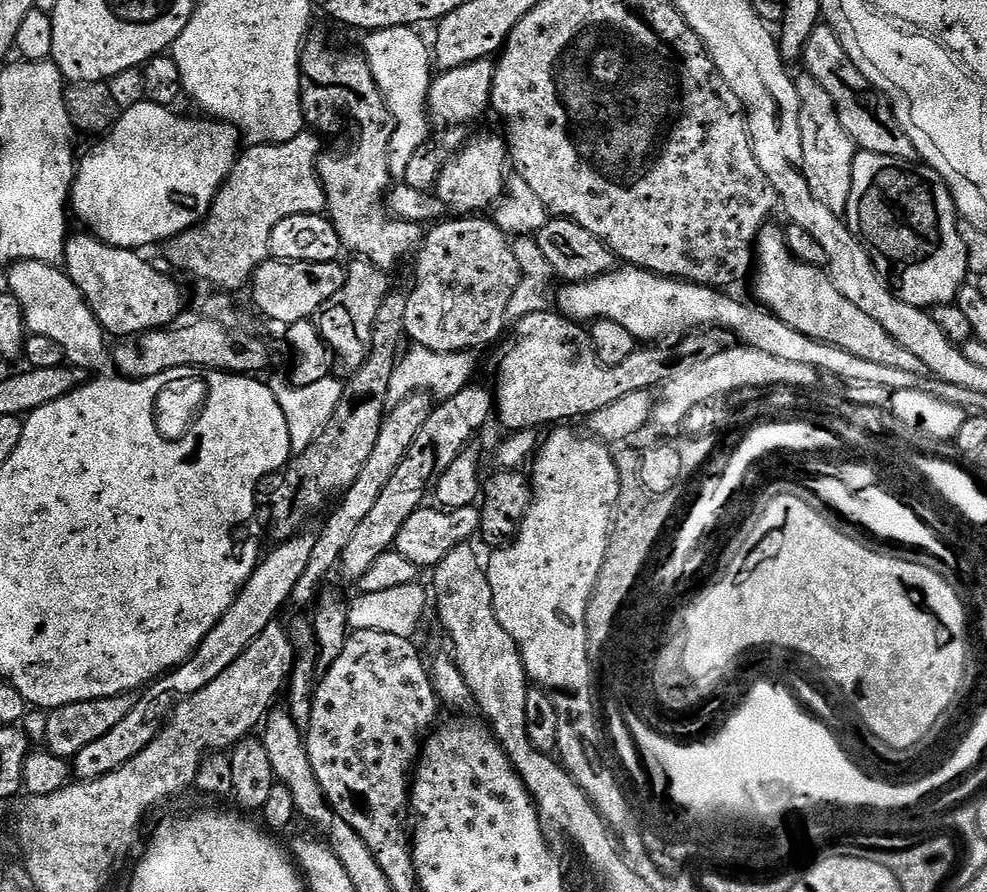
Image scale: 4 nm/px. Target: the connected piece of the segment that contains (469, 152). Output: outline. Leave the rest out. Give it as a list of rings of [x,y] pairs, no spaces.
[[[484,132],[481,136],[465,139],[452,161],[440,169],[434,195],[444,203],[445,209],[456,214],[480,214],[483,208],[491,209],[506,191],[510,179],[508,142],[503,135]]]

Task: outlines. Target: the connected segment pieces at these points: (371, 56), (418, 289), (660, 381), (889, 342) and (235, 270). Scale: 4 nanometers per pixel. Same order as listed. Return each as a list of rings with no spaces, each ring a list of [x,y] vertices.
[[[407,24],[377,28],[365,35],[368,37],[362,45],[362,51],[368,57],[368,65],[374,74],[374,82],[378,82],[378,90],[383,94],[388,112],[396,124],[388,151],[390,174],[396,182],[403,182],[410,157],[430,140],[426,101],[428,88],[434,79],[434,60],[430,55],[429,45],[427,48],[423,38],[416,32],[419,31]]]
[[[464,216],[461,218],[452,218],[450,222],[447,220],[441,221],[433,228],[429,234],[423,237],[421,246],[416,254],[418,262],[416,264],[416,286],[414,290],[407,295],[407,306],[406,306],[406,330],[407,337],[418,345],[426,346],[427,349],[434,350],[438,353],[450,353],[450,352],[463,352],[478,350],[480,346],[484,346],[494,341],[502,332],[504,324],[507,323],[508,308],[511,298],[513,298],[514,290],[517,289],[518,282],[521,278],[520,267],[518,266],[518,260],[514,257],[513,250],[511,247],[511,241],[507,236],[507,233],[501,231],[495,224],[495,221],[491,219],[484,220],[482,216]]]
[[[559,311],[531,312],[515,321],[514,328],[516,341],[500,364],[496,392],[494,388],[494,412],[509,433],[540,430],[543,424],[556,426],[579,416],[593,416],[602,406],[610,406],[610,402],[618,402],[626,394],[659,389],[674,374],[714,358],[730,344],[729,333],[723,330],[696,330],[667,346],[637,347],[626,362],[608,368],[594,350],[589,329]]]
[[[772,222],[765,224],[764,228],[757,234],[754,245],[752,283],[754,282],[754,294],[757,298],[755,301],[759,305],[762,305],[767,311],[775,313],[799,333],[806,334],[818,341],[838,345],[858,358],[866,358],[866,362],[878,362],[878,366],[894,366],[894,370],[910,370],[910,374],[924,372],[922,362],[918,362],[918,357],[915,354],[910,354],[910,350],[898,346],[898,342],[894,342],[894,338],[890,338],[890,334],[886,334],[886,330],[882,330],[882,326],[878,326],[878,322],[874,322],[874,318],[862,314],[862,310],[859,310],[848,298],[844,298],[838,292],[838,288],[829,279],[824,268],[815,268],[813,264],[804,264],[798,258],[794,258],[794,254],[790,254],[790,250],[786,246],[784,228],[780,226],[775,228],[774,225],[775,223]]]
[[[305,130],[285,144],[254,144],[245,147],[236,157],[232,173],[216,193],[207,216],[199,224],[167,241],[162,248],[165,258],[174,267],[197,276],[200,282],[207,282],[213,289],[232,294],[235,293],[235,288],[240,288],[243,284],[245,287],[257,266],[269,259],[270,234],[274,226],[282,222],[282,218],[290,218],[294,214],[319,216],[328,207],[320,175],[316,172],[316,158],[321,155],[322,148],[315,134],[317,135],[315,131]]]

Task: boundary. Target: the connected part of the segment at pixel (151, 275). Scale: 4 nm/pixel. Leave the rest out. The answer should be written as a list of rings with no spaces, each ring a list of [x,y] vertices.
[[[72,234],[67,237],[63,267],[74,285],[78,286],[85,296],[105,333],[112,335],[113,332],[116,336],[124,336],[120,338],[136,338],[145,332],[167,329],[179,321],[176,319],[184,312],[184,292],[166,273],[159,272],[152,264],[147,264],[140,257],[143,255],[139,251],[115,248],[97,240],[91,234],[83,235]]]

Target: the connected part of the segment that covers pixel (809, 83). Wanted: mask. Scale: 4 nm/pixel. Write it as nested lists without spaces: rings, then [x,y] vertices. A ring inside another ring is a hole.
[[[800,74],[795,77],[798,98],[800,99],[800,129],[802,130],[802,158],[804,173],[810,182],[810,190],[823,202],[831,212],[844,214],[850,202],[850,186],[854,178],[853,162],[856,161],[857,146],[846,134],[830,94],[818,86],[813,76]]]

